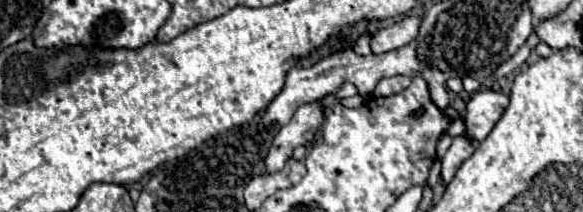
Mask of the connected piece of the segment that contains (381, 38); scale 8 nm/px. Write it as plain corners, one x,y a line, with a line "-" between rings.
404,18
402,22
396,22
394,26
380,30
370,40
372,52
390,52
406,46
410,40
416,38
418,26
420,26
420,18

